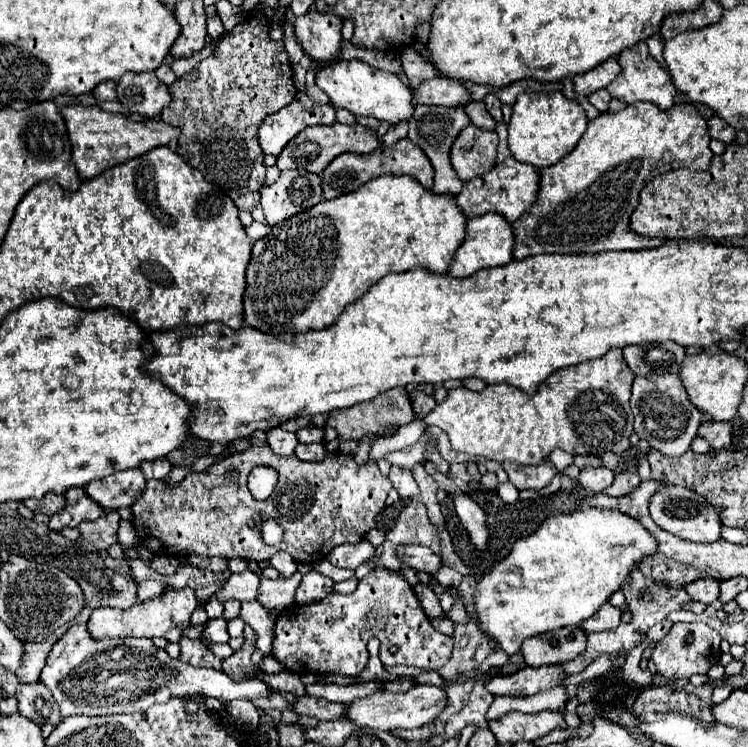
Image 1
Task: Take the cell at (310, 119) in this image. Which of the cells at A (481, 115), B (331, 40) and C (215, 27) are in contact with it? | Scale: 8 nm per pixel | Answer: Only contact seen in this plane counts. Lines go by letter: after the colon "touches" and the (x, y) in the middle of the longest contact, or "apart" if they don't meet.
A: apart
B: apart
C: apart

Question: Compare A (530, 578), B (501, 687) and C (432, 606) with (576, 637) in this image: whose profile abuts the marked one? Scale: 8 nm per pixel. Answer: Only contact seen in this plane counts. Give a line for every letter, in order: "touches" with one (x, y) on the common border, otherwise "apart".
A: touches (546, 633)
B: touches (542, 666)
C: apart

